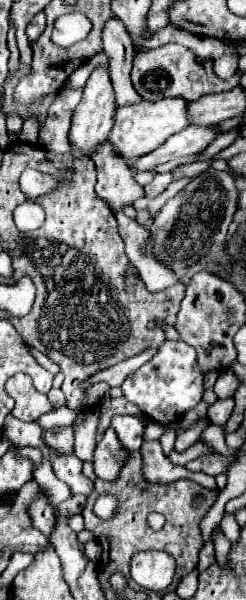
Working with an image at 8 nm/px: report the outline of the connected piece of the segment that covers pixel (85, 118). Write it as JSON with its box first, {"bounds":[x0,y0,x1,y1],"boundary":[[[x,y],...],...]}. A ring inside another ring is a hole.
{"bounds":[70,67,116,155],"boundary":[[[96,67],[84,87],[82,101],[78,103],[74,117],[72,117],[72,129],[70,129],[70,143],[74,145],[76,155],[90,155],[102,141],[108,139],[110,129],[114,125],[116,115],[116,101],[114,101],[114,89],[106,67]]]}

